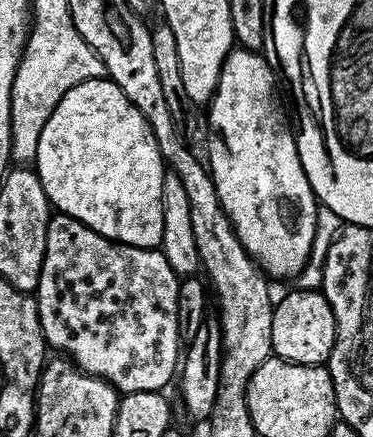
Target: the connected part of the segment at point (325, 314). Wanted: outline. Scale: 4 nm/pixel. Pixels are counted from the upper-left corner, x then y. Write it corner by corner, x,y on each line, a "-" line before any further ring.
298,288
275,303
272,314
273,355
288,364
325,365
336,342
336,318
328,298
320,290

